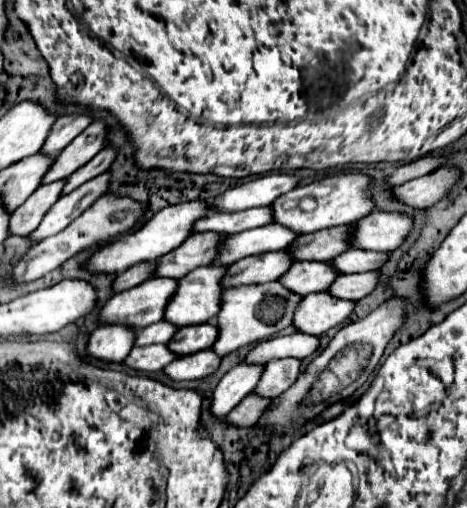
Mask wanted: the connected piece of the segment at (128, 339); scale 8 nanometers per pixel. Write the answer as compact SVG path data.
M101 325L89 335L87 355L105 363L121 363L133 349L135 331L123 325Z

